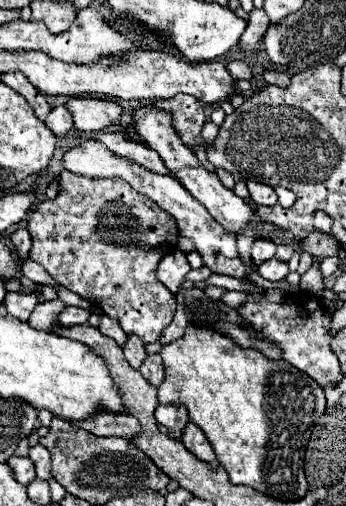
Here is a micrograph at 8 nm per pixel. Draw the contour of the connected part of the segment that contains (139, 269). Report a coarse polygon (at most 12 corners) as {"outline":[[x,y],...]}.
{"outline":[[62,171],[28,257],[142,343],[176,299],[176,221],[122,179]]}

